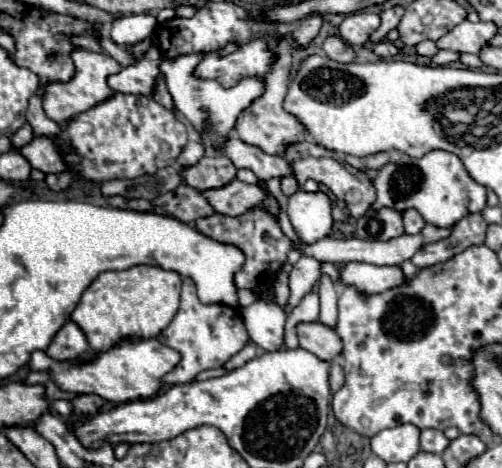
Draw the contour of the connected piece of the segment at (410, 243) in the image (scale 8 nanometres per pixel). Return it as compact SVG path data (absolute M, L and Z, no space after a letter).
M426 224L418 234L404 234L398 238L392 238L388 242L370 242L370 240L358 240L358 238L332 238L326 236L324 240L316 240L316 244L292 244L294 248L300 248L300 252L304 256L312 256L320 262L332 262L336 266L344 266L348 262L368 262L368 264L394 264L400 266L404 260L410 260L420 248L424 248L424 244L432 244L436 240L442 240L444 236L450 236L452 228L438 228L432 224Z

